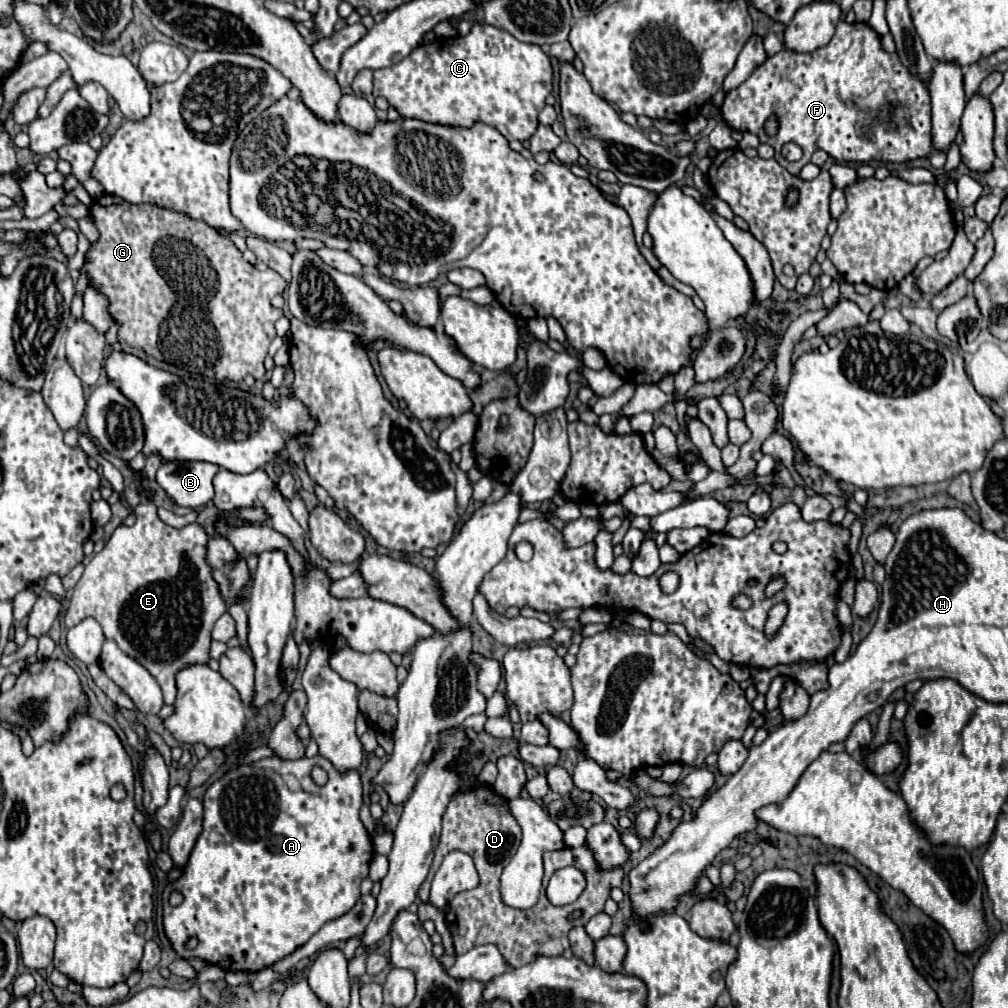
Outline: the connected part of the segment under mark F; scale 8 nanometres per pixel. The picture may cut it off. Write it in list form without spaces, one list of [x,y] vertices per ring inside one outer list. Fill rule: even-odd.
[[[839,21],[833,39],[831,39],[825,47],[819,47],[819,49],[813,51],[813,53],[795,53],[795,51],[783,49],[783,51],[779,51],[777,55],[769,57],[763,65],[759,65],[759,67],[753,71],[753,75],[751,75],[745,83],[741,83],[737,89],[733,89],[733,91],[727,93],[727,97],[725,97],[723,105],[721,105],[721,115],[723,115],[723,119],[727,121],[727,125],[729,125],[731,129],[741,131],[741,133],[743,133],[743,131],[749,131],[749,133],[757,135],[761,143],[773,145],[777,163],[783,165],[783,167],[785,167],[787,171],[791,171],[793,175],[797,175],[797,173],[801,171],[801,167],[803,167],[805,163],[809,163],[811,155],[813,155],[817,149],[823,149],[823,151],[827,151],[833,159],[837,159],[837,161],[847,161],[847,163],[851,163],[851,161],[855,161],[855,163],[867,163],[867,161],[905,163],[905,161],[913,161],[913,159],[927,157],[927,155],[933,151],[933,147],[931,147],[931,99],[929,99],[929,91],[923,87],[923,83],[919,83],[919,79],[915,79],[915,77],[899,63],[899,57],[897,57],[895,53],[883,51],[883,47],[881,47],[881,43],[879,43],[879,35],[877,35],[867,23],[845,23],[845,21]],[[769,115],[777,115],[777,117],[779,117],[779,133],[777,133],[775,137],[767,137],[765,131],[763,131],[763,123],[765,123],[765,119],[767,119]],[[789,141],[795,141],[797,145],[801,145],[801,149],[803,149],[803,153],[805,153],[805,157],[803,157],[801,161],[797,161],[797,163],[789,163],[789,161],[783,159],[783,155],[781,155],[781,145],[783,145],[783,143],[789,143]]]

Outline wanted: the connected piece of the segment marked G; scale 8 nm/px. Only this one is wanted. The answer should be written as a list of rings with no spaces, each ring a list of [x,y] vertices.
[[[103,193],[101,197],[97,197],[91,205],[91,219],[99,231],[99,239],[95,243],[91,243],[91,247],[85,253],[85,265],[81,267],[81,273],[87,275],[89,283],[95,285],[109,301],[109,313],[113,317],[113,321],[119,325],[119,343],[121,345],[129,345],[135,349],[143,349],[147,355],[151,355],[157,361],[167,361],[173,363],[185,371],[191,373],[201,373],[205,377],[213,377],[213,379],[231,379],[231,381],[243,381],[245,375],[253,375],[255,379],[261,379],[265,375],[265,367],[263,367],[263,359],[267,357],[267,349],[269,343],[275,337],[275,321],[283,315],[281,309],[275,309],[271,305],[271,299],[275,295],[281,295],[287,287],[287,283],[283,281],[283,277],[271,269],[265,271],[257,271],[249,261],[243,259],[243,253],[233,245],[233,241],[229,241],[227,237],[223,237],[221,233],[217,233],[213,227],[207,227],[205,223],[187,219],[185,215],[175,215],[175,211],[163,211],[159,207],[151,207],[151,205],[133,205],[127,203],[115,195],[107,195]]]

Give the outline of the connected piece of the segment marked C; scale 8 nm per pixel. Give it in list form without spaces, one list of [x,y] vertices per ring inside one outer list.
[[[475,23],[467,35],[457,35],[451,39],[435,39],[431,43],[421,43],[411,51],[403,61],[391,67],[383,67],[375,71],[375,97],[385,97],[389,105],[393,105],[399,115],[415,117],[429,123],[443,125],[459,125],[471,127],[475,121],[483,121],[501,131],[507,141],[527,141],[539,121],[537,115],[545,107],[547,95],[553,91],[553,67],[549,55],[539,45],[529,45],[517,41],[503,29],[497,29],[487,23]]]

